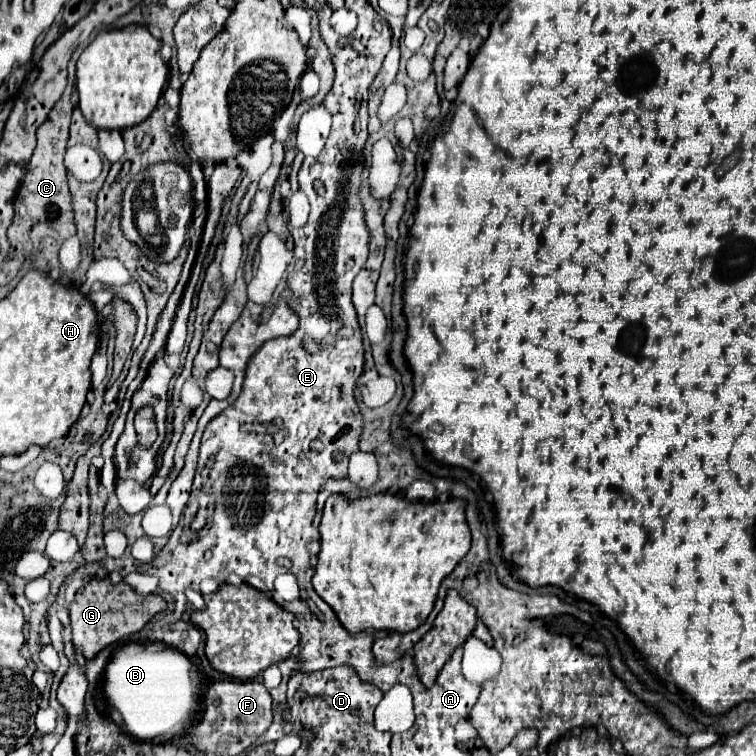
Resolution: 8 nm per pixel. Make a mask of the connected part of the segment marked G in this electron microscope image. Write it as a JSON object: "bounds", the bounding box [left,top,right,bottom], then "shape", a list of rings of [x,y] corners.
{"bounds":[69,577,165,661],"shape":[[[93,577],[83,589],[75,593],[75,599],[69,605],[71,629],[73,629],[73,647],[87,661],[95,659],[99,651],[109,647],[111,643],[129,637],[141,631],[157,613],[165,609],[165,599],[159,595],[137,595],[125,581],[111,585],[109,579]]]}

